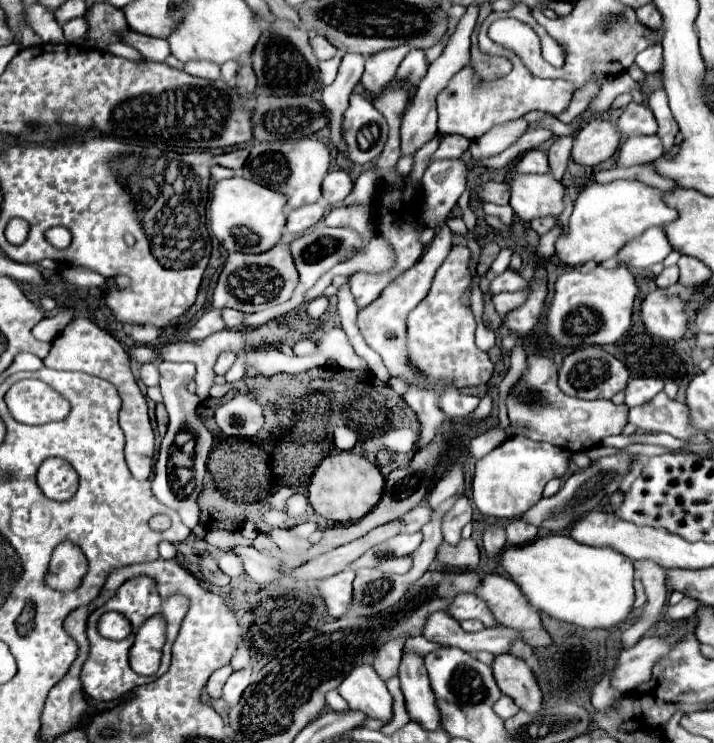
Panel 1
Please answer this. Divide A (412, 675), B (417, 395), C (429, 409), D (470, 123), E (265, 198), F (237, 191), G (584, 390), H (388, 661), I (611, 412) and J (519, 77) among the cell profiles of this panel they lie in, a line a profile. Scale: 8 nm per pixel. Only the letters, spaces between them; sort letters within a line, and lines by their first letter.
A
B C
D J
E F
G
H
I

